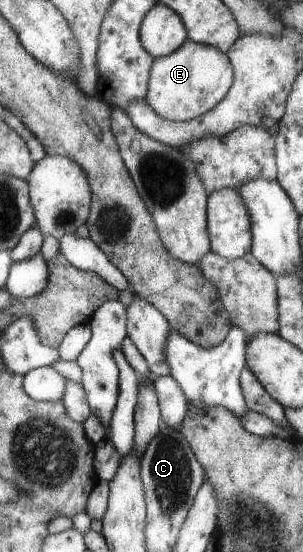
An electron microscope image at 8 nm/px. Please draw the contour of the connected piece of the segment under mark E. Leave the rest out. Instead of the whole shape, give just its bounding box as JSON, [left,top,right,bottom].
[145,40,233,122]

